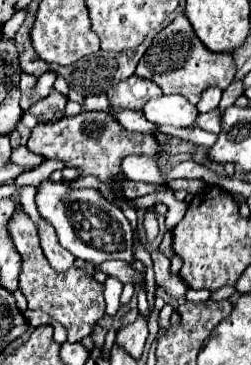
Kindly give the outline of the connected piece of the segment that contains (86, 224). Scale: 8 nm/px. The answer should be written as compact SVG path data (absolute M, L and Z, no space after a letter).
M43 181L37 187L37 209L41 217L51 223L57 231L59 243L71 251L77 259L91 261L93 265L99 265L107 259L131 259L131 235L115 235L109 233L109 227L129 227L129 221L125 219L123 211L113 207L97 189L73 189L65 185L63 181L51 183Z

